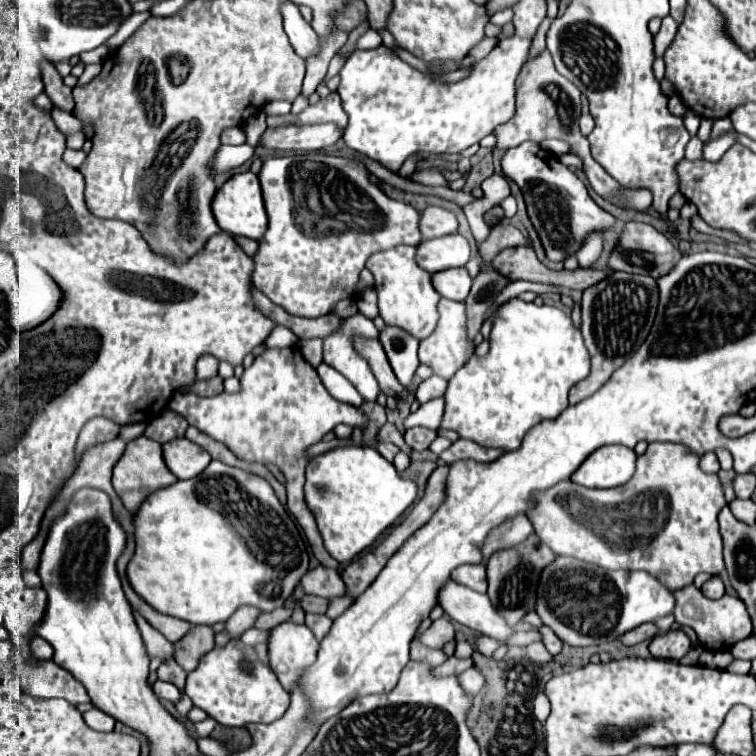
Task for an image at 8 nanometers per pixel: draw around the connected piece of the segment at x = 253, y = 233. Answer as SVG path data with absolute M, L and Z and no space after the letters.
M250 171L232 175L216 191L212 211L214 211L214 219L216 219L218 227L230 235L244 235L244 237L258 241L266 233L268 219L266 219L266 209L264 209L264 201L262 201L262 189L260 189L258 177Z

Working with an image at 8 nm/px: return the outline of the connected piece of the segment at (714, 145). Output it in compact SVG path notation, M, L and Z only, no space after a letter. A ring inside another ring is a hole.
M726 131L726 133L722 133L720 137L710 139L710 141L704 145L704 159L708 159L708 161L718 161L718 159L726 153L726 149L728 149L730 145L734 145L734 143L736 143L736 133L734 133L734 131Z

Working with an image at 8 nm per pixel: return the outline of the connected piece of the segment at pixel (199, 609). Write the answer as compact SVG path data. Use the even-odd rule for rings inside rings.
M212 461L194 479L176 481L170 487L164 487L162 491L154 491L154 495L150 495L150 499L146 499L146 503L142 503L142 507L138 509L138 515L132 515L132 523L134 523L136 551L134 551L134 557L130 559L130 563L126 567L126 575L128 575L132 589L156 611L170 615L170 617L184 619L192 625L214 625L220 621L228 621L228 617L240 605L252 605L252 607L258 607L260 611L274 611L278 607L284 607L284 601L292 595L294 587L300 583L302 575L308 571L308 553L306 553L306 545L304 545L304 539L300 535L300 529L298 529L296 521L290 517L290 513L282 507L278 497L274 495L274 489L270 487L270 483L258 475L242 471L238 467L224 465L220 461Z

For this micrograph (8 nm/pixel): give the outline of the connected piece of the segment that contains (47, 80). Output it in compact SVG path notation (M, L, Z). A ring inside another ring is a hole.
M42 61L42 79L44 79L44 93L50 97L54 107L70 113L74 109L72 89L62 83L62 77L54 69L54 65L48 61Z

